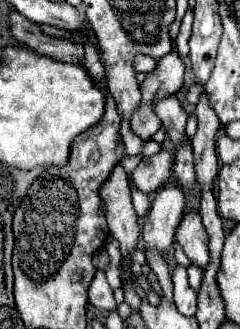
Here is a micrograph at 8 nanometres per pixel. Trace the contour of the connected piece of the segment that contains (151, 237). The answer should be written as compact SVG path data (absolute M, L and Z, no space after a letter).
M166 184L156 192L150 212L144 218L142 238L144 244L156 246L162 254L166 254L174 242L174 230L184 214L186 198L176 184Z

